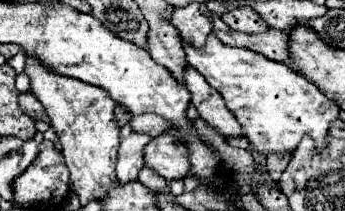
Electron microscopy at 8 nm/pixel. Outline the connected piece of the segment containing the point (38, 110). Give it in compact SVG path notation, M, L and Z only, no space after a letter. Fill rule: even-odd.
M23 92L23 94L19 96L19 106L21 106L23 114L31 116L33 120L43 120L43 122L49 122L49 118L47 118L47 114L45 114L45 110L43 110L41 102L39 102L39 100L37 100L31 92Z

